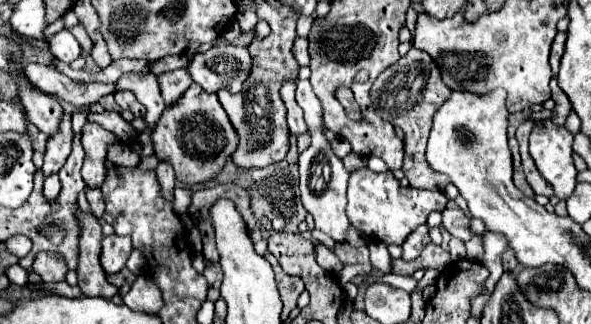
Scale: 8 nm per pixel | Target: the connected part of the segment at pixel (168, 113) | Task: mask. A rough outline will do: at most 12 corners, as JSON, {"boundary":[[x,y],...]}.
{"boundary":[[196,83],[166,107],[154,153],[176,179],[214,179],[238,143]]}

